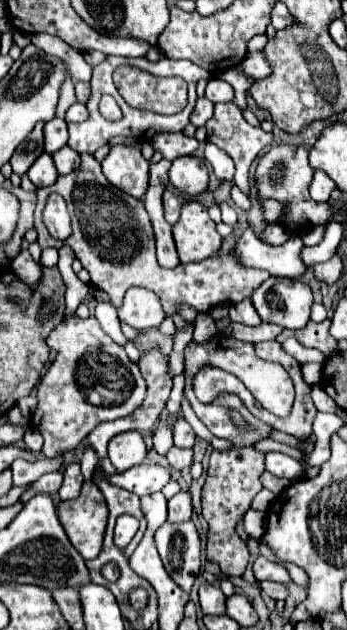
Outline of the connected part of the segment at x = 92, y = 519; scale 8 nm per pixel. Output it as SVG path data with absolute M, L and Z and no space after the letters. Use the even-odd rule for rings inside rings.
M85 481L81 495L59 503L59 521L67 529L67 537L83 559L95 559L103 545L107 527L105 497L93 481Z

